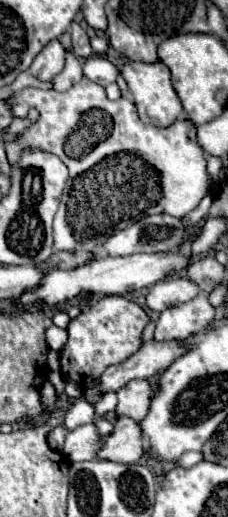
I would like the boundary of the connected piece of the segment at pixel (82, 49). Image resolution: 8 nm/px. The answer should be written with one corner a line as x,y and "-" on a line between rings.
72,23
70,27
70,33
72,33
72,45
74,45
74,53
82,59
88,59
92,55
92,47
90,47
90,41
88,41
88,33
78,25
78,23

